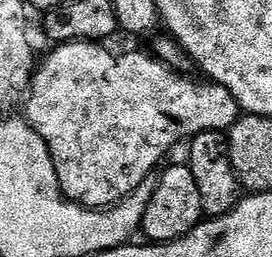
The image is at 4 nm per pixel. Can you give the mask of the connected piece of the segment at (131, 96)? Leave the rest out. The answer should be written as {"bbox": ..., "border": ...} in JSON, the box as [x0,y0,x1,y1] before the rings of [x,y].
{"bbox":[26,42,242,210],"border":[[[96,42],[53,47],[53,52],[45,60],[43,57],[37,67],[26,97],[26,119],[50,150],[60,189],[75,204],[93,210],[111,208],[127,198],[161,167],[160,159],[183,136],[191,138],[199,132],[227,133],[228,120],[232,120],[232,116],[240,119],[242,115],[238,102],[232,104],[234,94],[230,94],[226,86],[179,80],[173,69],[152,54],[143,56],[140,52],[124,52],[115,56],[104,48],[107,47]]]}

